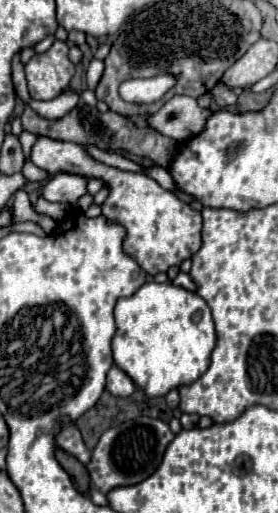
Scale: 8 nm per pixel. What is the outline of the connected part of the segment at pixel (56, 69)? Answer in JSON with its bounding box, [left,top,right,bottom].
[25,41,75,99]

